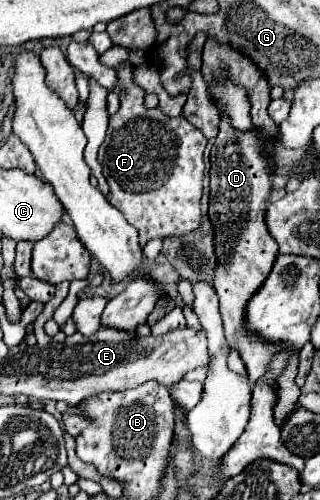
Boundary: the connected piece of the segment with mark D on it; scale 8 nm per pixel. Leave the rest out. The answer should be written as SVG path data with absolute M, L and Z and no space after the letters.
M216 38L206 40L204 52L202 52L202 76L208 84L212 84L212 74L216 68L226 68L228 78L236 84L242 84L248 90L250 104L252 104L252 120L258 126L254 132L234 132L230 128L226 116L222 114L220 120L220 134L216 136L216 142L210 152L210 222L214 226L216 234L216 256L218 266L214 272L214 290L220 298L220 314L224 320L226 340L230 346L234 346L248 372L248 380L254 386L268 370L270 360L280 350L286 350L286 344L270 344L268 340L262 340L258 334L246 330L246 304L248 300L258 292L258 288L268 278L272 264L278 254L276 240L268 234L264 212L268 206L268 198L272 192L270 184L270 156L262 152L264 140L274 138L278 132L278 126L270 120L266 108L270 104L270 90L268 78L260 68L244 54L240 54L236 48L228 44L220 44Z

